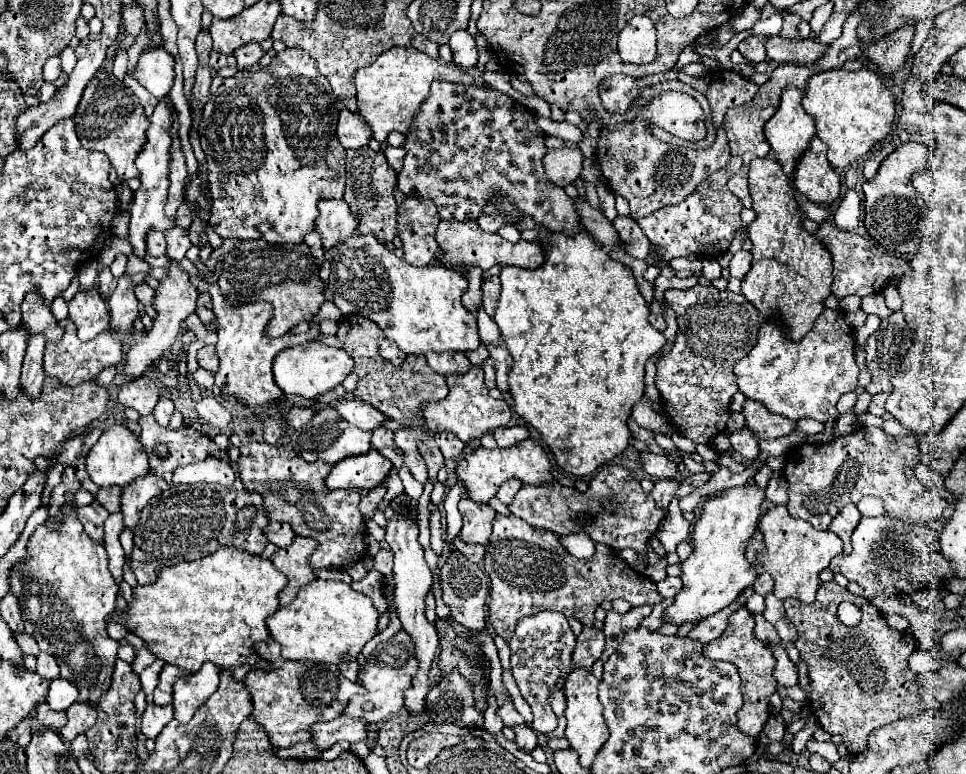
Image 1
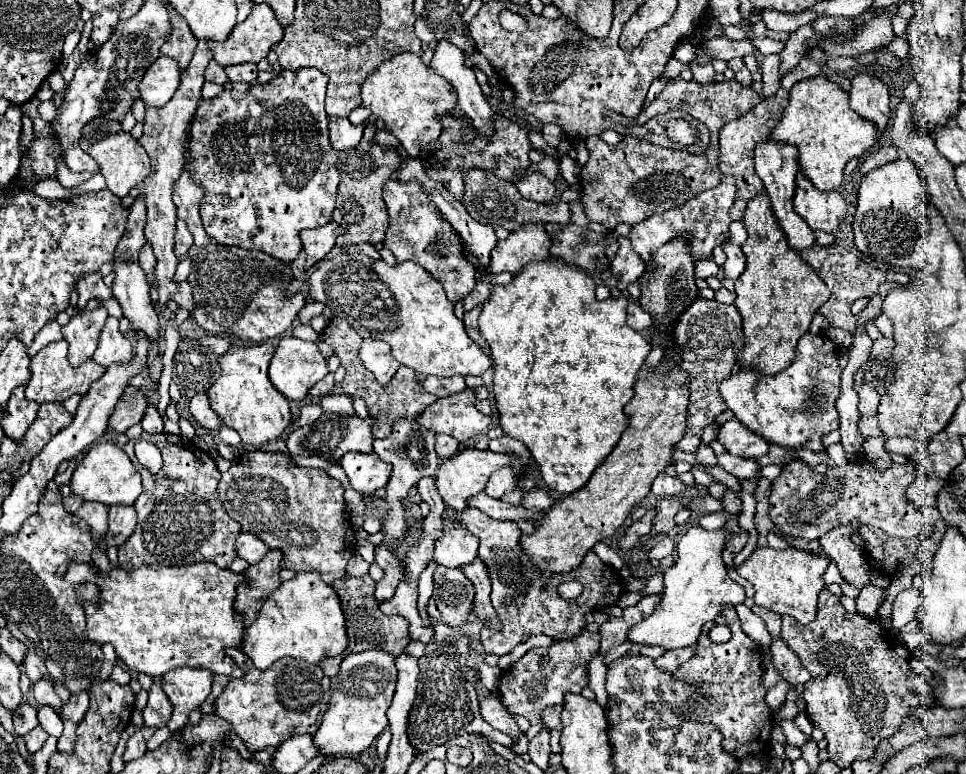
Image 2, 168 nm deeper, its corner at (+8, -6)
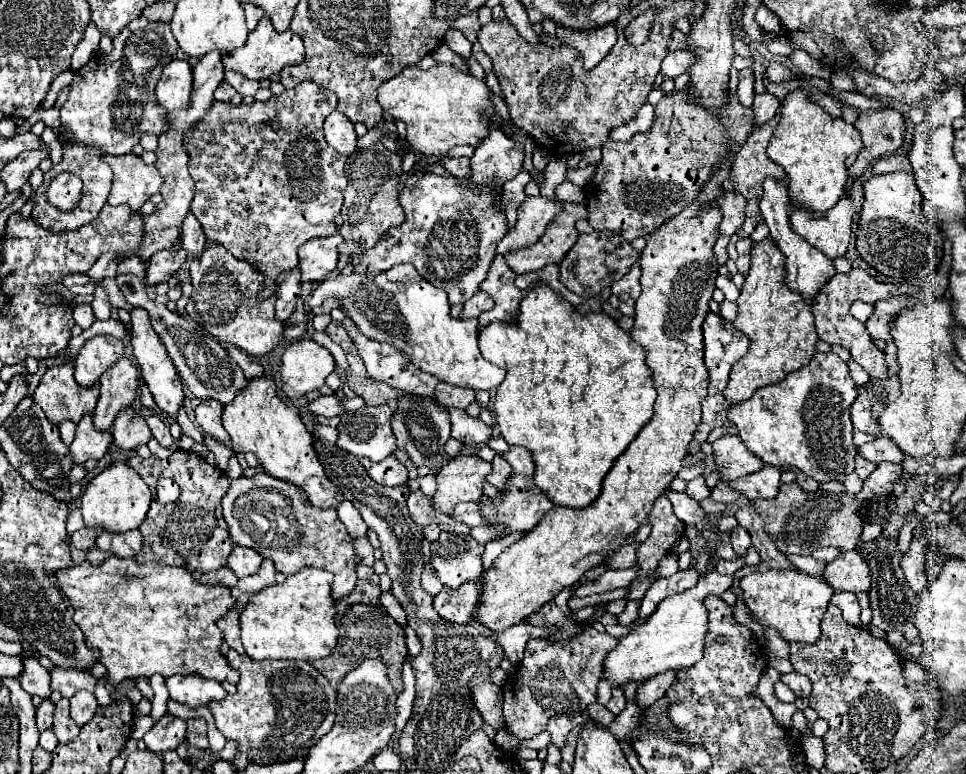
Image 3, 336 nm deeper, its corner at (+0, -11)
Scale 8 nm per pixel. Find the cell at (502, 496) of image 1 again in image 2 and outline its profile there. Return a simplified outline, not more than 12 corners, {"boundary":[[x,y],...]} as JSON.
{"boundary":[[513,469],[495,471],[485,487],[493,499],[501,499],[517,487]]}

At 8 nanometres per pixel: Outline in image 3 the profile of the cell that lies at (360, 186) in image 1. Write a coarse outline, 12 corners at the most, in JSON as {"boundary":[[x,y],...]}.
{"boundary":[[375,142],[345,164],[345,242],[363,252],[405,220],[401,156]]}

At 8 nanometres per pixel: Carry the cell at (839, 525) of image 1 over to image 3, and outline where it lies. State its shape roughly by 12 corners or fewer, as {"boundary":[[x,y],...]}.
{"boundary":[[857,550],[827,564],[835,592],[869,592],[869,568]]}

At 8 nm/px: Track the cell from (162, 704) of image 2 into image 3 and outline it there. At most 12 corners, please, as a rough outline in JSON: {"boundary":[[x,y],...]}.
{"boundary":[[165,714],[143,738],[151,752],[177,750],[187,724]]}

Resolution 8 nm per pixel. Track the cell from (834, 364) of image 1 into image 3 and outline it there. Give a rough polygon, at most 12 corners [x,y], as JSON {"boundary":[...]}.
{"boundary":[[833,352],[733,406],[747,450],[845,482],[857,384]]}

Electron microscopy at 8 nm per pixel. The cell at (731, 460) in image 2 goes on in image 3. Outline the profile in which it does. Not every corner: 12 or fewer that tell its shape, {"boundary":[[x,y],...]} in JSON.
{"boundary":[[763,466],[729,486],[749,500],[775,498],[781,470]]}

